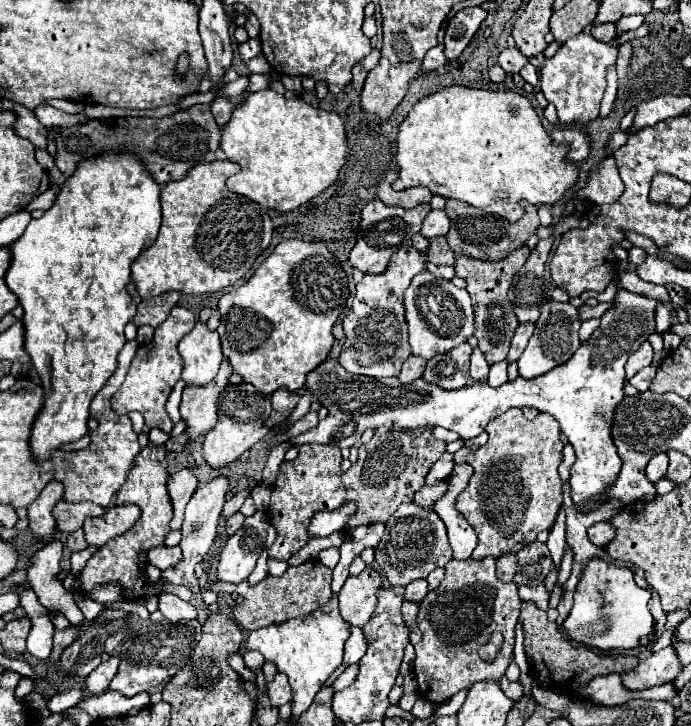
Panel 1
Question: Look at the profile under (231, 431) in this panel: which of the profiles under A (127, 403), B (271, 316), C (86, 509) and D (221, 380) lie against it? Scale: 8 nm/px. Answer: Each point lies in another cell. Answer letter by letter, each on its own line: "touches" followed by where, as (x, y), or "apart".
A: apart
B: touches (255, 388)
C: apart
D: touches (216, 409)

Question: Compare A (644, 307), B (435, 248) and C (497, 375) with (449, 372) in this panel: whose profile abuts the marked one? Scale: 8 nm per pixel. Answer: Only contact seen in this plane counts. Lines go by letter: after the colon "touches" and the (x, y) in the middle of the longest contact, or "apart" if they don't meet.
A: touches (443, 387)
B: apart
C: apart

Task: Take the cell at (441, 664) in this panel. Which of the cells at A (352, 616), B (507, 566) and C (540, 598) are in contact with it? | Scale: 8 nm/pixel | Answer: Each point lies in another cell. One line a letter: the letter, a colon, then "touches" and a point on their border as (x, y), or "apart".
A: apart
B: touches (497, 574)
C: touches (519, 595)

